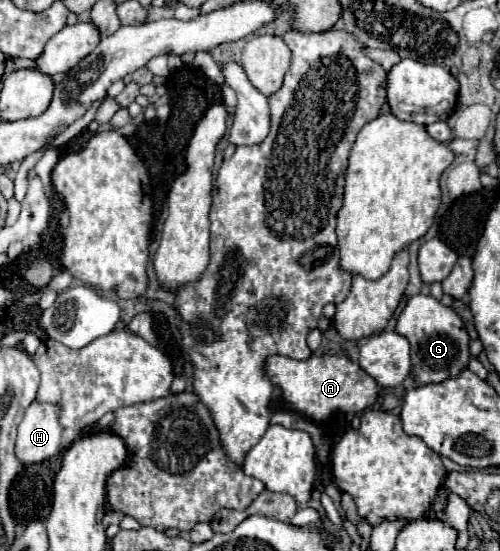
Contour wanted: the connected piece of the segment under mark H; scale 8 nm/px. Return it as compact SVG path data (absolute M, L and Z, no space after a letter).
M32 402L18 426L16 458L22 464L36 464L60 452L62 426L58 422L56 406L46 402Z

